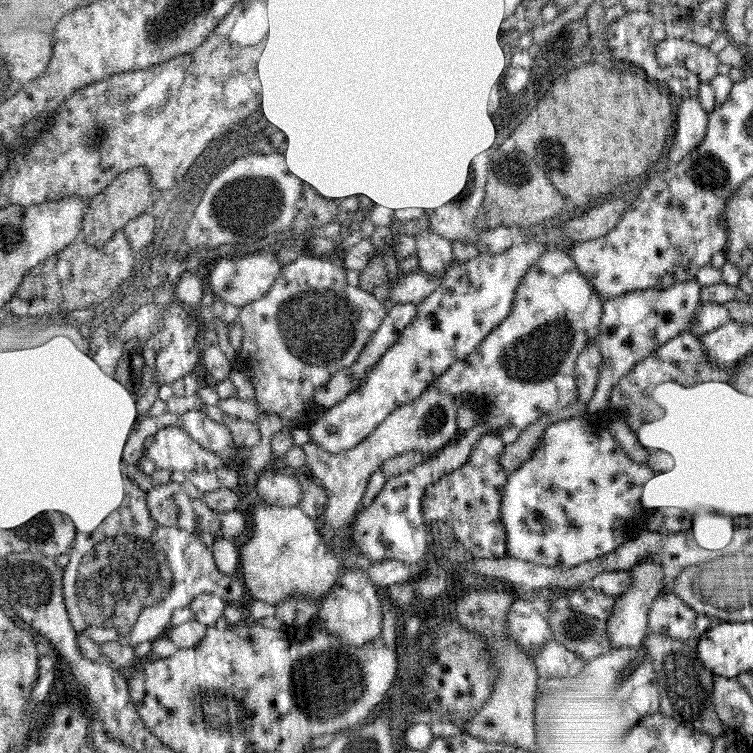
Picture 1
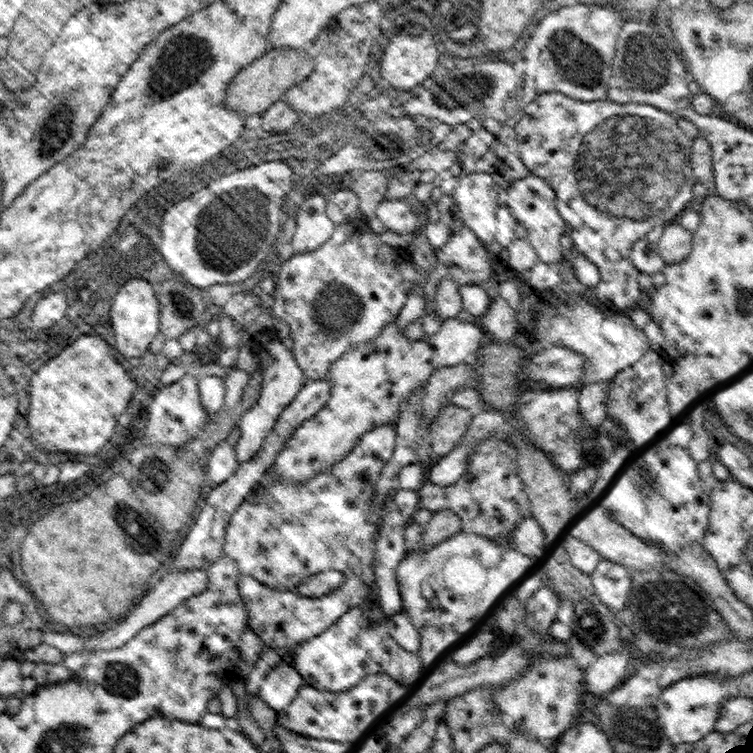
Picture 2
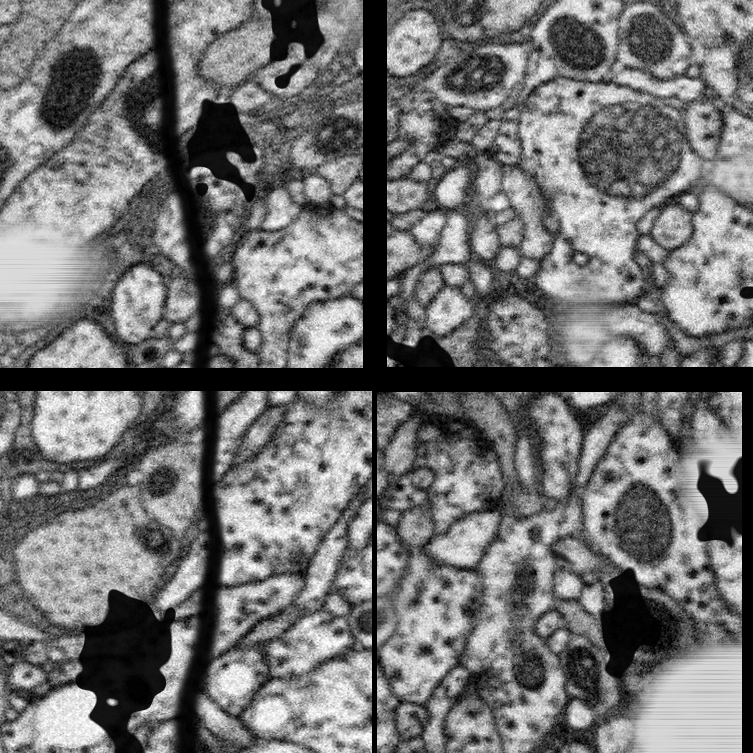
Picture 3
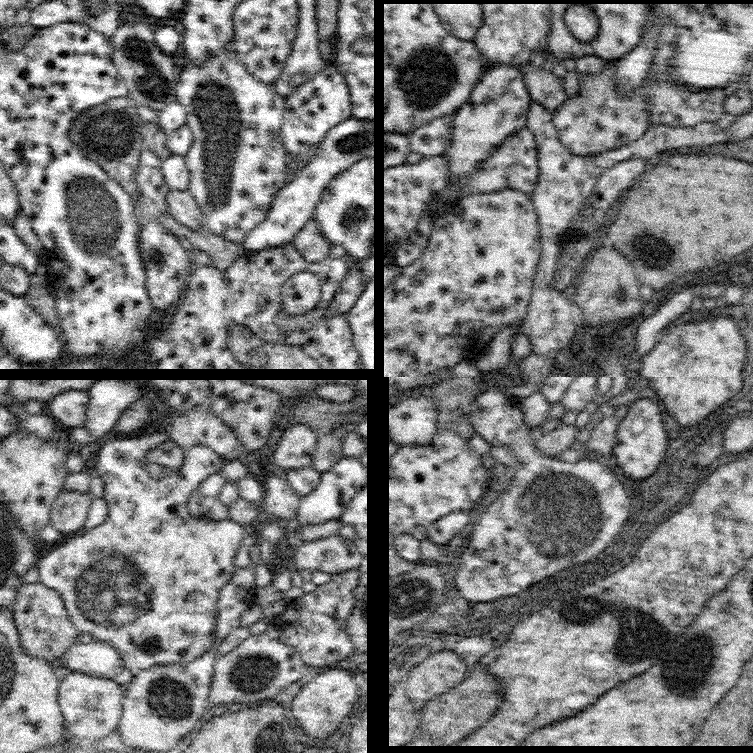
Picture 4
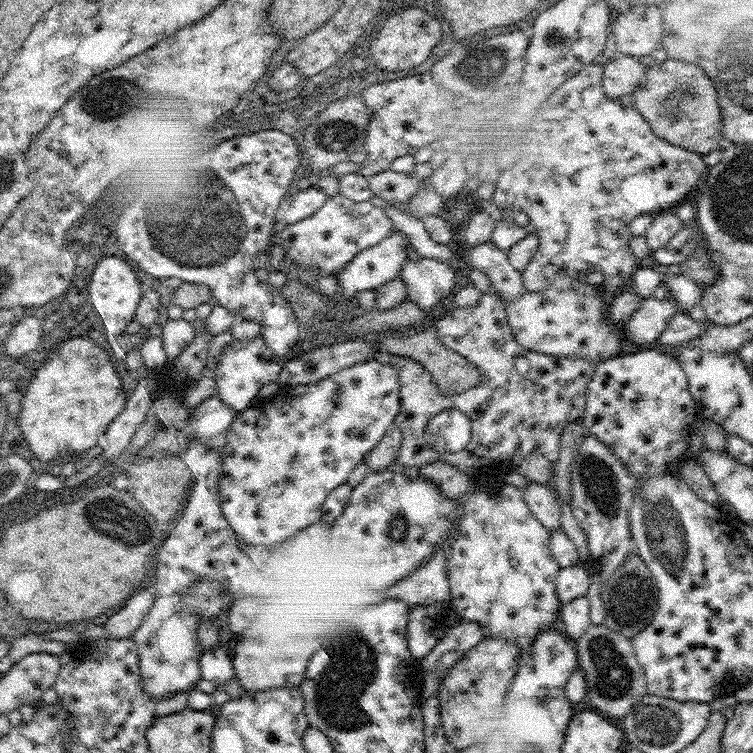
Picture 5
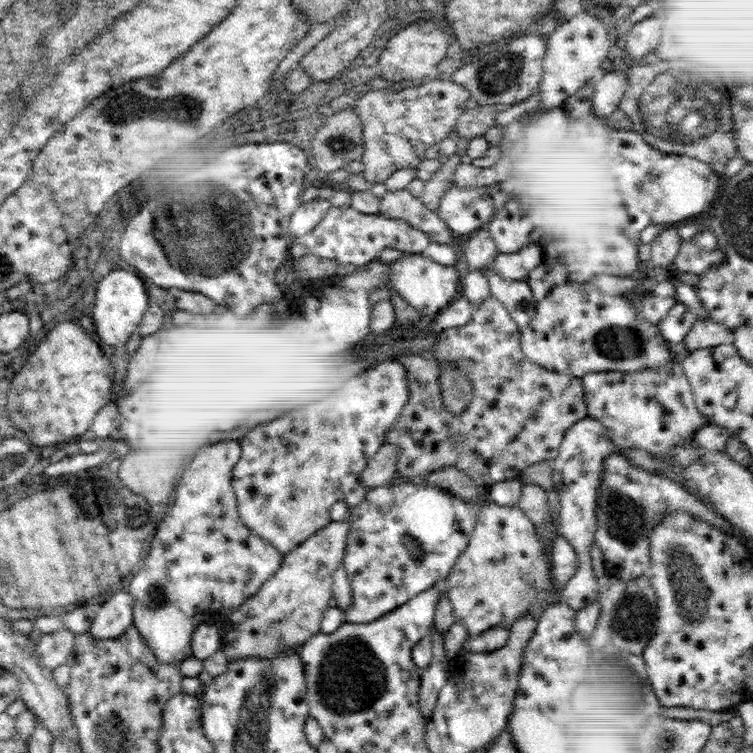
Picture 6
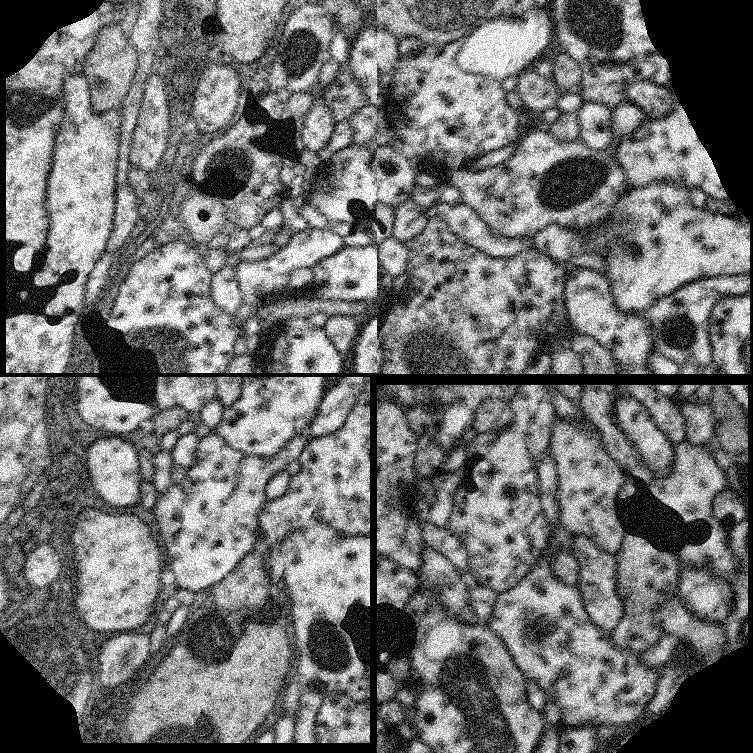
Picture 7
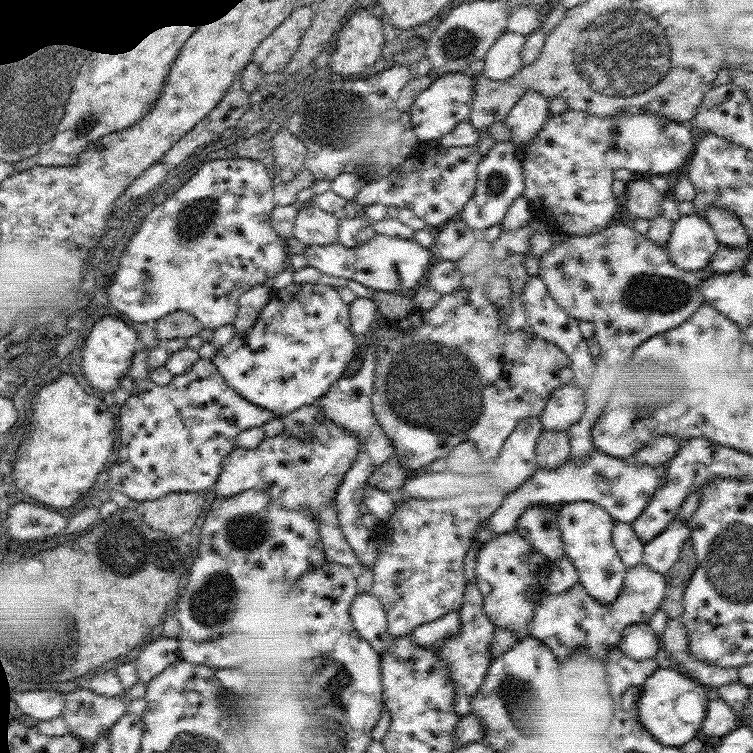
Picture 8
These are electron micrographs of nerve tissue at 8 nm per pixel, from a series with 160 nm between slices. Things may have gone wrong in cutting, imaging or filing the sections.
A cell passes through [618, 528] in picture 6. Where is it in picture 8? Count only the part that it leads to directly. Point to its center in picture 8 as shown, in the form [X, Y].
[698, 460]

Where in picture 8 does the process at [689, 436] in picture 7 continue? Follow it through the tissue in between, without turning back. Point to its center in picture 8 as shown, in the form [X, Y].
[661, 553]

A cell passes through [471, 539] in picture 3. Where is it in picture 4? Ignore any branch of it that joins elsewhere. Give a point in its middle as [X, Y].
[293, 205]

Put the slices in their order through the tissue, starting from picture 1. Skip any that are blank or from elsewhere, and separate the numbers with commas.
1, 2, 3, 4, 5, 6, 7, 8

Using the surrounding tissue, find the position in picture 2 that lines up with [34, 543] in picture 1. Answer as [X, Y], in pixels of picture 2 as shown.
[598, 70]

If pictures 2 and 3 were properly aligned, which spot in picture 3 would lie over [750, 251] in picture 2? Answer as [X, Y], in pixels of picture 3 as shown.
[746, 230]

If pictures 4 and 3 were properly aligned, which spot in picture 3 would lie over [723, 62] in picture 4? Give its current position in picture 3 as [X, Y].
[59, 714]

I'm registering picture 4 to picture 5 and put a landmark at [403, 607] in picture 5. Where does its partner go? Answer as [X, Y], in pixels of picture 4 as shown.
[345, 126]

